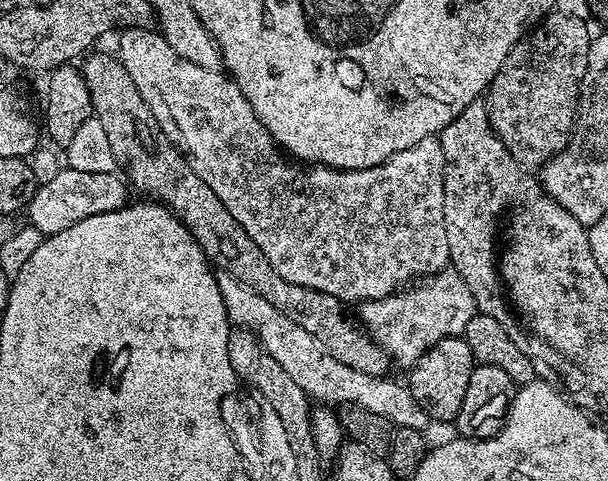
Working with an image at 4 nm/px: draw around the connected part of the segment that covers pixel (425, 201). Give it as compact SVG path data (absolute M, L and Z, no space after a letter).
M128 28L119 38L118 57L122 68L130 72L130 80L134 80L142 100L146 100L146 108L154 112L160 131L176 143L190 168L210 184L214 196L218 196L218 200L226 204L226 212L242 224L246 236L262 248L262 256L270 260L270 268L274 268L282 280L326 292L345 304L359 304L385 298L413 280L437 274L449 265L442 216L444 157L439 137L422 140L382 164L361 170L304 165L285 157L227 73L190 64L190 60L178 56L178 52L166 44L163 34L155 29Z

